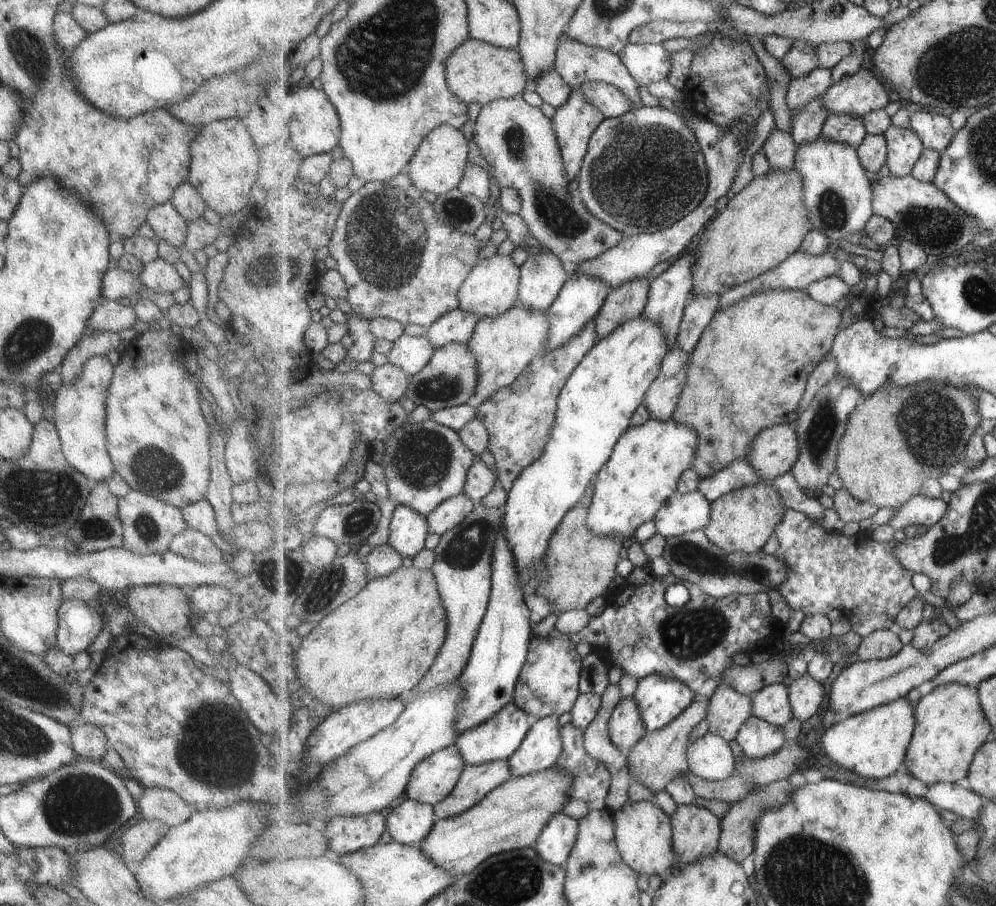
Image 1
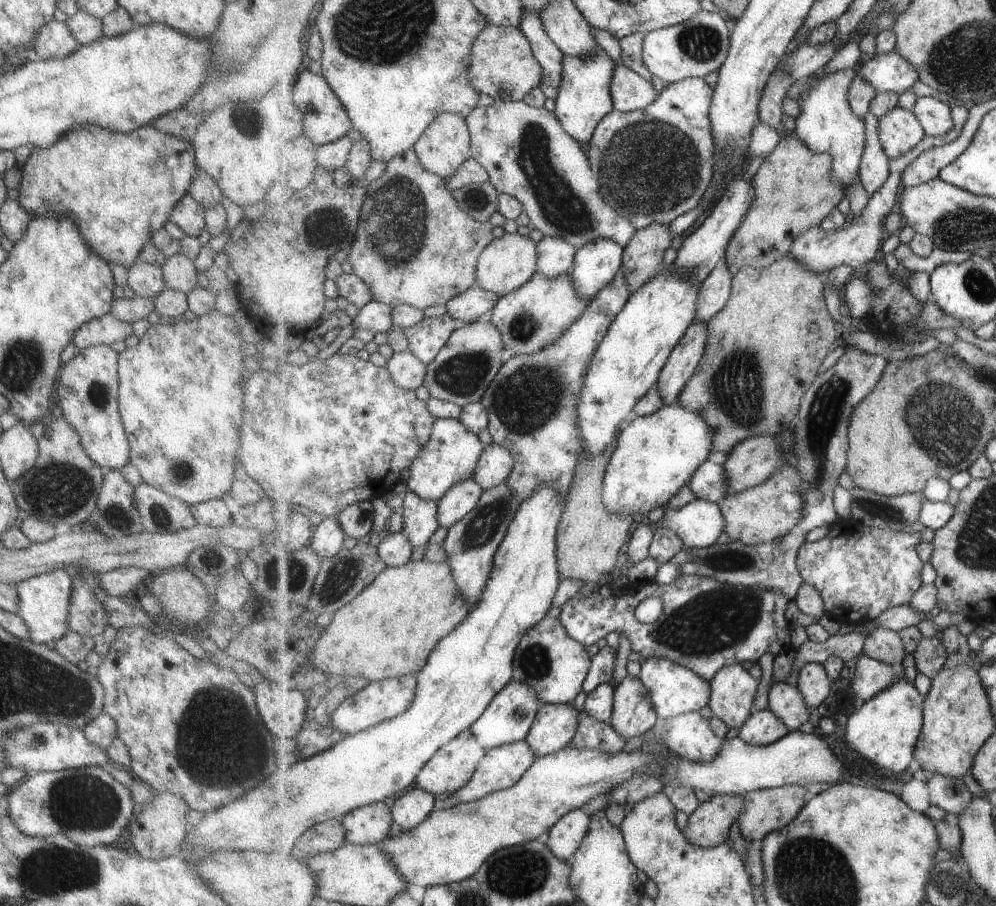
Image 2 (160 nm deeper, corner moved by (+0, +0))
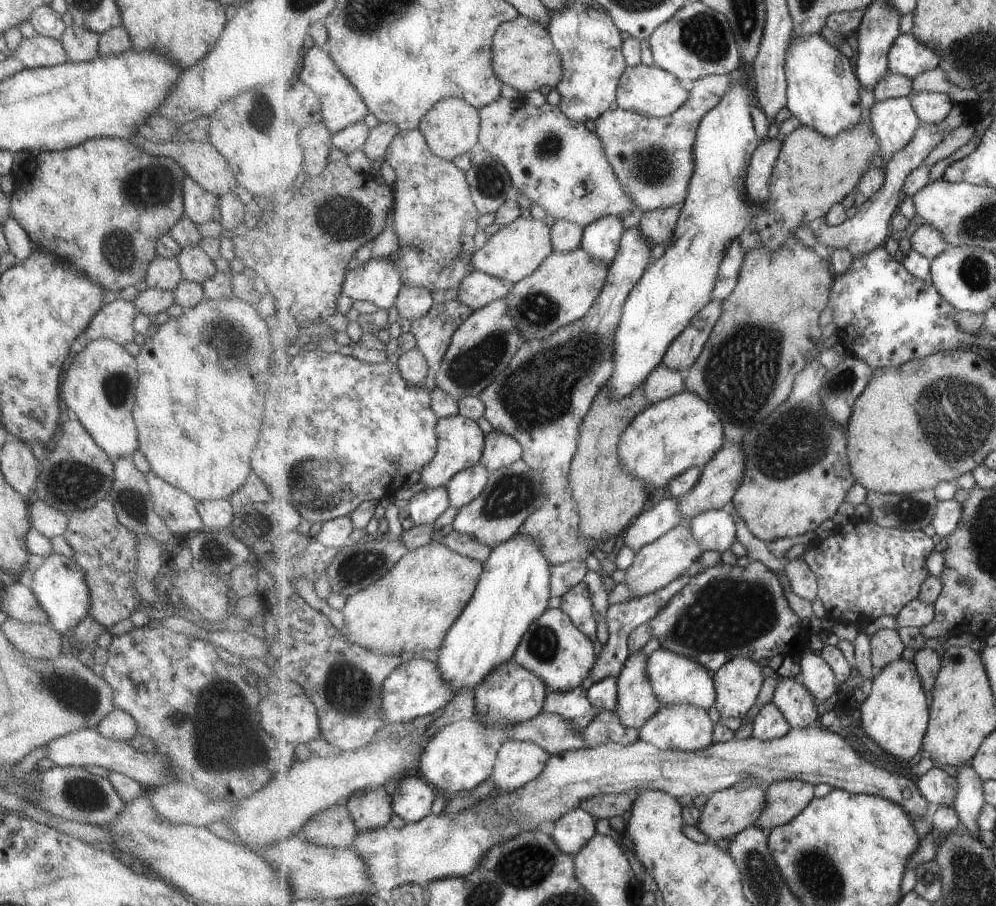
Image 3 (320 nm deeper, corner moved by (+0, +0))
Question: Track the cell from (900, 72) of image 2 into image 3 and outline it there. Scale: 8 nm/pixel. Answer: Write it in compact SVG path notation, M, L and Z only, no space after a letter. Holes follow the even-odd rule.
M913 33L901 34L889 50L889 73L915 80L917 76L938 68L941 54L937 48L921 44Z

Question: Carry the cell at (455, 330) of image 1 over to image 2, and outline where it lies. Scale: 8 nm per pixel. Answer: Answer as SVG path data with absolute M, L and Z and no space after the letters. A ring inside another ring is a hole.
M475 284L465 293L452 298L447 304L447 313L461 319L464 324L489 316L500 296Z

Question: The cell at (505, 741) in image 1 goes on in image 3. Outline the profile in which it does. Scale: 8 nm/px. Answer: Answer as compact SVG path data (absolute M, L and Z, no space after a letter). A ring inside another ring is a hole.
M513 659L507 662L507 666L491 674L491 678L487 678L487 682L479 686L479 690L474 692L474 695L475 717L487 725L487 728L503 731L507 726L535 719L545 707L548 688L539 676L529 672L527 668L521 668L521 664L517 666L517 662Z

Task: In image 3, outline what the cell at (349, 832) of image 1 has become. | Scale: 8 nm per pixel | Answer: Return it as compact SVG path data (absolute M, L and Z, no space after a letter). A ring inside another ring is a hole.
M385 788L353 794L345 805L361 832L385 828L394 814L394 800Z

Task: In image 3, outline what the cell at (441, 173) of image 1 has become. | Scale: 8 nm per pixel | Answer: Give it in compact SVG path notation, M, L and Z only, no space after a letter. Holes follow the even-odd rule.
M447 98L439 102L437 106L423 120L419 129L428 146L434 154L443 160L453 162L455 158L472 152L479 146L479 134L482 133L482 119L479 116L479 109L469 106L463 98Z

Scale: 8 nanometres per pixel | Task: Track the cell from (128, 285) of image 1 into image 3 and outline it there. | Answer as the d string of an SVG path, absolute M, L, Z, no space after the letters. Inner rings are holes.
M153 257L144 274L149 289L173 290L183 280L177 261L174 258Z

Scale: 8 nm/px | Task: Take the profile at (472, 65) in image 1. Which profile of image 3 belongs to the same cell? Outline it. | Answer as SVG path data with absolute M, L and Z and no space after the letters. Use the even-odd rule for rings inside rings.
M518 14L517 18L505 21L494 36L494 67L500 79L518 92L527 92L530 90L541 90L543 87L552 89L562 81L564 77L564 68L562 65L563 57L561 51L555 46L547 25L542 22L534 21L528 16Z

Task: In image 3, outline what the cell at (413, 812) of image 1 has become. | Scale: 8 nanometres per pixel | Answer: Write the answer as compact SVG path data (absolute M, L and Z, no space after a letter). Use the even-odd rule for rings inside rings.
M419 774L409 775L398 782L392 794L394 814L405 823L420 822L433 813L436 788L427 783Z

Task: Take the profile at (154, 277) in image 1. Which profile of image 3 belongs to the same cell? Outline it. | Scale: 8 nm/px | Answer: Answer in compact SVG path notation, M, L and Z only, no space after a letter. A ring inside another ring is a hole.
M197 245L181 247L175 260L185 281L202 283L216 272L215 261L211 260Z

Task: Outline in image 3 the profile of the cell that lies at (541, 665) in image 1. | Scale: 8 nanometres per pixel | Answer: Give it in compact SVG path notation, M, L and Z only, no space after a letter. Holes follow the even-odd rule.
M549 609L541 618L533 622L530 630L523 636L523 641L516 651L515 662L521 668L527 668L545 682L548 690L567 692L573 690L591 675L595 662L593 642L571 620L562 609Z

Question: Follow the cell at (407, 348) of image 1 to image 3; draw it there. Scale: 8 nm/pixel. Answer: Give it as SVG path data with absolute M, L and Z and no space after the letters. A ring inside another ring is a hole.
M457 297L435 304L425 318L411 321L397 316L397 322L399 319L403 330L415 336L418 350L423 352L432 368L438 369L446 358L455 332L472 315L473 310Z

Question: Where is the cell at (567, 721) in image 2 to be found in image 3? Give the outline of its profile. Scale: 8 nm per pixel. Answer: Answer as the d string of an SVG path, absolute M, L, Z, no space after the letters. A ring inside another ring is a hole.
M583 686L567 692L548 690L543 712L561 716L563 720L571 722L571 726L581 733L601 712L591 705L587 692L588 690Z

